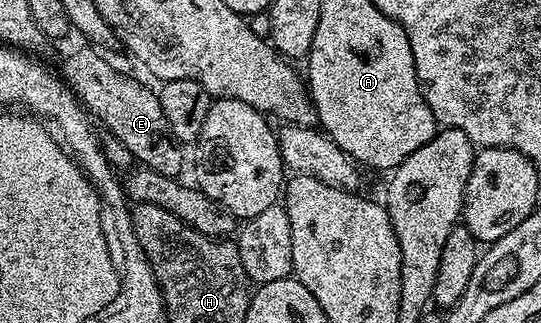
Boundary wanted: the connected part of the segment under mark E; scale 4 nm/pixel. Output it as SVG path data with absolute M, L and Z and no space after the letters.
M90 45L83 46L63 61L60 70L61 78L78 102L99 124L102 122L107 127L105 130L109 134L123 143L141 166L156 169L156 173L181 176L183 148L168 125L168 117L164 117L164 109L160 109L157 90L153 86L145 87L130 75L121 75L101 55L101 50Z

